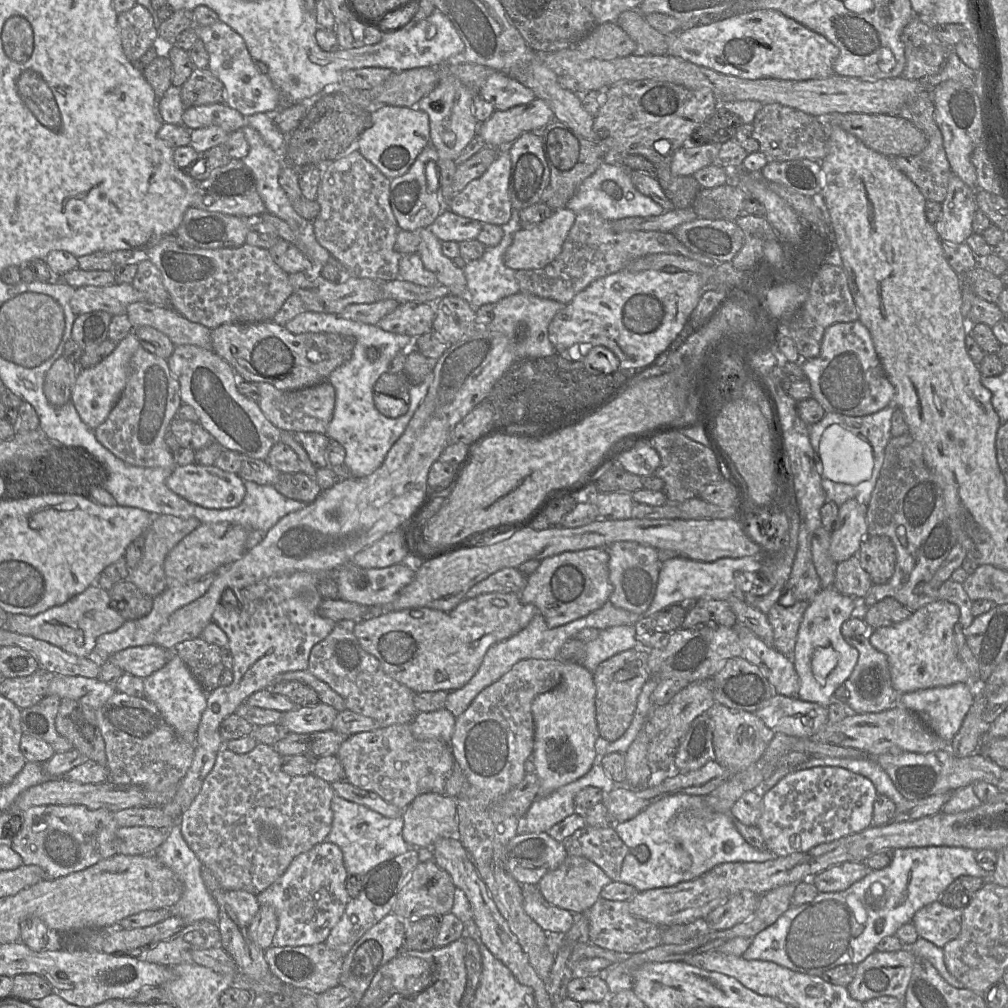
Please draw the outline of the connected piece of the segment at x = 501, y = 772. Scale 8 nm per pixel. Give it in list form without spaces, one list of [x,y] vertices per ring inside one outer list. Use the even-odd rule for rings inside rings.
[[[526,659],[514,664],[499,680],[484,688],[473,699],[469,707],[456,717],[454,732],[449,742],[454,759],[459,764],[468,783],[468,787],[455,798],[458,822],[457,838],[471,857],[498,910],[528,955],[531,966],[546,982],[549,980],[555,961],[555,955],[547,945],[547,933],[524,911],[523,886],[504,868],[504,850],[508,842],[518,834],[519,818],[494,811],[491,809],[491,804],[516,787],[525,777],[524,763],[532,754],[534,746],[532,702],[537,695],[548,692],[561,683],[565,663],[566,661],[560,659]]]

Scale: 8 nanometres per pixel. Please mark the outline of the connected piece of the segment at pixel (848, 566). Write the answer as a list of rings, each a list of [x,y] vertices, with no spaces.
[[[858,556],[837,563],[833,588],[851,597],[865,597],[873,582],[863,569]]]

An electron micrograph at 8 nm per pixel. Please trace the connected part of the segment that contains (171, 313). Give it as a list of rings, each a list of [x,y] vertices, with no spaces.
[[[135,302],[127,307],[126,314],[134,327],[150,326],[164,333],[174,346],[194,345],[212,349],[211,329],[189,321],[171,307],[150,302]]]

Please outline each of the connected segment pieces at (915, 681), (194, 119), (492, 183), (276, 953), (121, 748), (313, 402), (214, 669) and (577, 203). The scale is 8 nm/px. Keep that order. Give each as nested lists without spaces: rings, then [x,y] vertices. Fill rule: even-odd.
[[[936,600],[914,611],[902,622],[874,630],[870,643],[887,656],[892,685],[899,694],[970,683],[971,677],[959,657],[955,642],[954,628],[959,618],[960,609],[956,604]]]
[[[225,103],[186,108],[182,118],[183,126],[190,131],[207,126],[219,126],[226,132],[232,133],[247,125],[246,117]]]
[[[506,148],[497,149],[499,149],[498,157],[487,171],[481,177],[469,182],[461,192],[454,195],[449,203],[449,209],[452,212],[484,224],[502,226],[509,222],[513,209],[509,195],[511,157]]]
[[[324,942],[305,946],[270,946],[265,950],[265,960],[271,973],[283,983],[319,995],[340,984],[344,958]]]
[[[116,692],[101,707],[95,710],[96,719],[105,742],[109,781],[116,784],[135,784],[151,791],[161,792],[171,786],[178,786],[190,768],[195,747],[182,740],[164,720],[157,706],[146,697],[134,697]]]
[[[324,381],[301,390],[278,390],[271,384],[255,383],[260,393],[258,405],[265,417],[281,432],[317,432],[325,434],[335,410],[335,389]]]
[[[201,636],[183,641],[173,649],[207,693],[219,686],[225,669],[221,651],[221,647],[208,643]]]
[[[602,163],[599,168],[579,186],[575,195],[569,200],[566,207],[575,214],[583,209],[591,209],[600,214],[605,220],[615,221],[629,217],[653,217],[666,212],[659,204],[650,197],[640,193],[634,186],[631,179],[631,170],[624,165],[609,165]],[[606,181],[615,182],[622,191],[622,196],[615,199],[603,190],[603,183]]]

